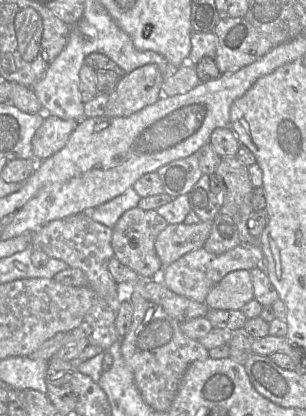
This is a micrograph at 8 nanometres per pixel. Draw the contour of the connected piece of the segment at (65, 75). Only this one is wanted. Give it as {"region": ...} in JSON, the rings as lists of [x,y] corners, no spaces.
{"region":[[[77,25],[70,26],[68,42],[62,52],[49,65],[46,73],[32,88],[46,115],[54,115],[61,119],[81,122],[85,116],[84,103],[79,91],[79,72],[85,64],[82,50],[81,33]]]}

